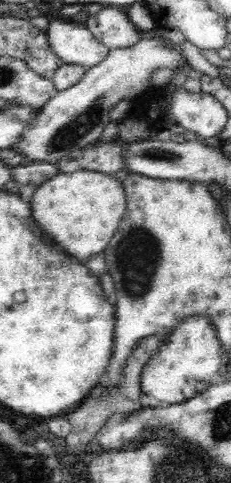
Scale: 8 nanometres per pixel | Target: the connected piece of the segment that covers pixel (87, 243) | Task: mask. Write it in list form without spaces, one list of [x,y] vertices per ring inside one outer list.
[[[80,169],[71,173],[60,172],[40,184],[31,199],[31,213],[35,223],[47,232],[57,244],[79,256],[83,264],[97,252],[105,250],[111,236],[125,214],[126,189],[123,183],[110,173]]]

